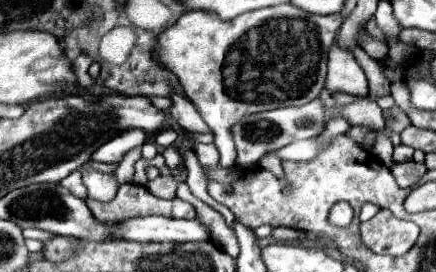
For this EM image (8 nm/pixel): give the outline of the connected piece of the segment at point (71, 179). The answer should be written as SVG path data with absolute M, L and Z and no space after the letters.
M71 172L67 178L61 180L61 186L67 188L69 192L73 192L79 198L85 196L85 186L83 186L83 180L81 180L81 172Z

